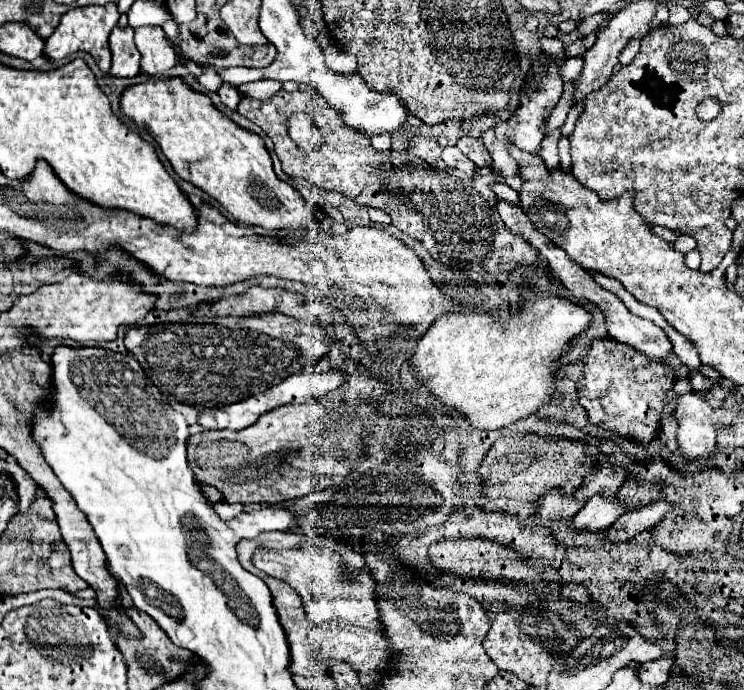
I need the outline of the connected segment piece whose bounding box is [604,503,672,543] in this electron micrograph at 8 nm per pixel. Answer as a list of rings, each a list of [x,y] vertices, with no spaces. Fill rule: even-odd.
[[[650,503],[638,511],[630,511],[624,513],[610,529],[606,529],[604,537],[610,543],[624,543],[634,539],[636,535],[640,535],[642,531],[652,529],[658,521],[662,521],[662,517],[670,511],[672,507],[668,507],[668,503]]]

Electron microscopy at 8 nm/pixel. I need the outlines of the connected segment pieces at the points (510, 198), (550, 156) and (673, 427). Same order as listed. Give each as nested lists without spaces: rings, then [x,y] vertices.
[[[496,183],[496,185],[494,185],[494,191],[496,191],[496,197],[498,197],[498,199],[518,205],[518,193],[516,193],[512,187],[508,187],[508,185],[498,185],[498,183]]]
[[[554,131],[552,135],[546,135],[542,139],[540,157],[544,159],[548,171],[554,171],[558,167],[558,139],[560,139],[560,131]]]
[[[664,415],[664,423],[660,432],[660,442],[665,444],[669,453],[675,456],[678,452],[678,445],[676,442],[676,432],[678,424],[675,421],[674,415]]]

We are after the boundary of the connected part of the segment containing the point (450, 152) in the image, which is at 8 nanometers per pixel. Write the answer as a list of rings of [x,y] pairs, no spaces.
[[[446,147],[444,151],[442,151],[442,159],[444,159],[444,163],[448,165],[448,167],[452,167],[452,169],[458,169],[458,171],[462,171],[466,177],[480,177],[478,175],[478,171],[476,171],[476,165],[458,149],[458,147]]]

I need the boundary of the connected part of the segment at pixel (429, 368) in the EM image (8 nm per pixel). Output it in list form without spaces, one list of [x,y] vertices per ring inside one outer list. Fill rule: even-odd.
[[[524,291],[522,297],[524,303],[516,307],[514,313],[506,313],[504,317],[496,319],[488,313],[444,315],[444,319],[438,319],[428,329],[428,335],[418,341],[410,359],[414,367],[412,373],[420,381],[430,377],[428,391],[436,395],[446,407],[454,407],[458,415],[468,419],[474,429],[494,431],[536,413],[536,409],[546,403],[556,389],[558,353],[568,349],[572,339],[590,325],[592,315],[568,299],[560,299],[544,291]]]

